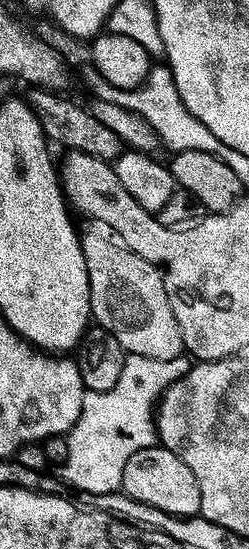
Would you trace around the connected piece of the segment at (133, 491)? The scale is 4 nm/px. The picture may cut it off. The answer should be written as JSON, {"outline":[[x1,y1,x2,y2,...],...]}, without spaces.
{"outline":[[162,446,137,450,137,454,125,462,121,491,129,498,170,516,197,516,201,513,201,486,197,486,193,470,189,470,173,450]]}

